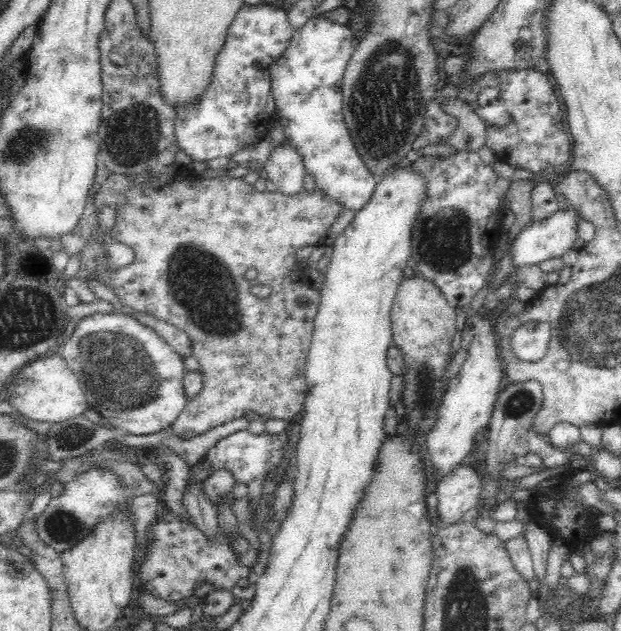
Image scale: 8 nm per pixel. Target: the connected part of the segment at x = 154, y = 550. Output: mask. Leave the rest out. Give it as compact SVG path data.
M171 510L160 512L152 529L152 545L149 544L142 555L137 578L141 580L142 588L157 598L177 602L181 598L191 596L193 590L197 589L197 582L210 582L215 592L227 593L240 578L249 574L250 569L241 565L223 536L209 544L193 521L183 521Z

